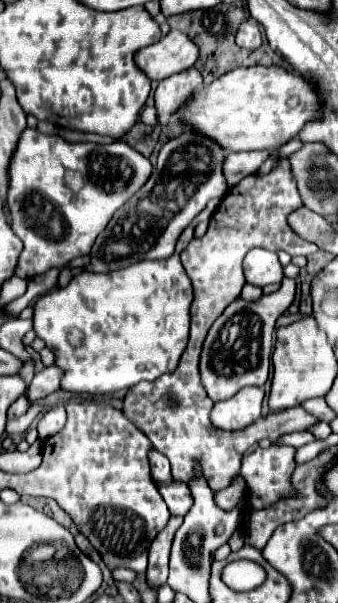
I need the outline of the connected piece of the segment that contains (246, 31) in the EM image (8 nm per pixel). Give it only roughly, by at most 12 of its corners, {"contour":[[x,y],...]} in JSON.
{"contour":[[251,20],[241,22],[235,40],[243,48],[259,48],[261,32]]}

